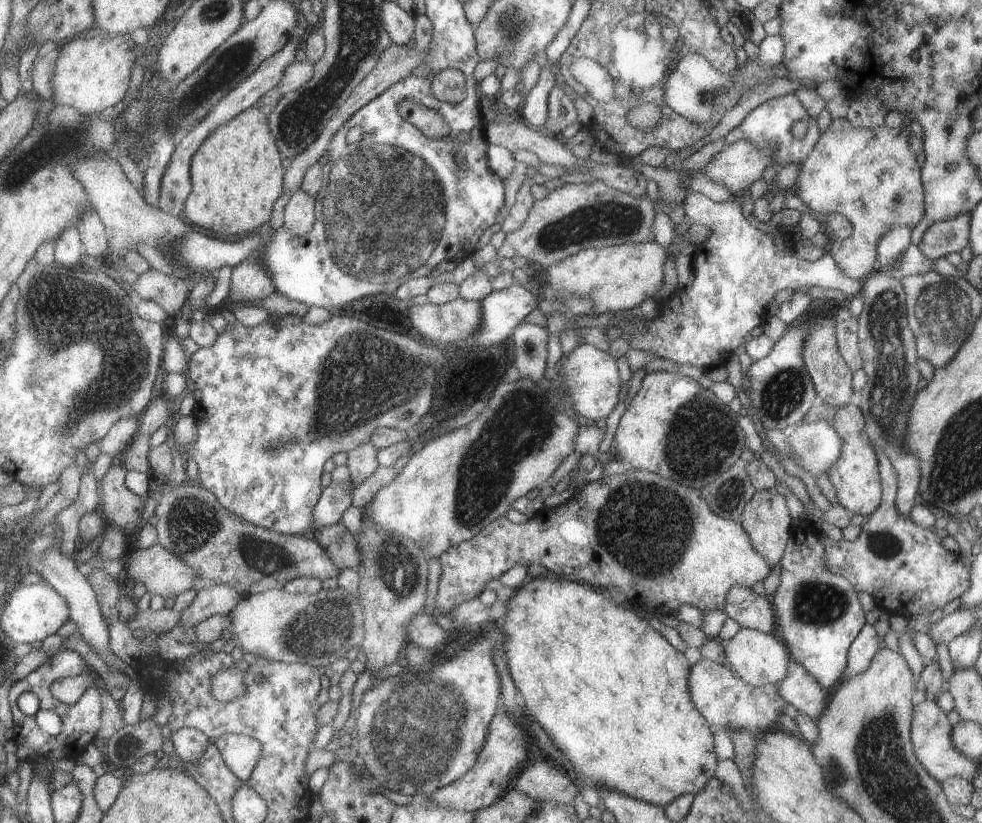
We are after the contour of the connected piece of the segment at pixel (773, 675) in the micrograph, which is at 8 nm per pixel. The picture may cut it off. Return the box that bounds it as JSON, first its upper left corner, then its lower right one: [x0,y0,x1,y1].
[723,627,791,687]

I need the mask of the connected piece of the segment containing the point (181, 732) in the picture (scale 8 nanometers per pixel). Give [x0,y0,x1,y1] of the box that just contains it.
[171,727,211,762]

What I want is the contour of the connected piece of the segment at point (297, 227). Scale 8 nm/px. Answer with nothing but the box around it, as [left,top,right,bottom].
[286,189,316,236]

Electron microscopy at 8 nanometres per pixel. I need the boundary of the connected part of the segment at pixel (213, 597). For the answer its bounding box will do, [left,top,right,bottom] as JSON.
[180,585,245,630]

